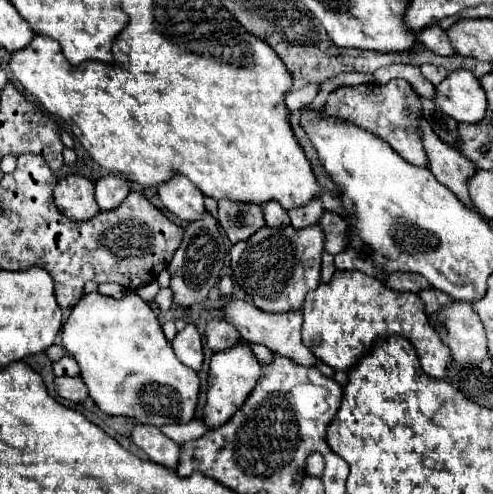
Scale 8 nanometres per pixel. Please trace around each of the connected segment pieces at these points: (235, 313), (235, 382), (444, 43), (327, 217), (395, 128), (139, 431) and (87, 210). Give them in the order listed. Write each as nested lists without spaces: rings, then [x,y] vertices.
[[[230,300],[226,304],[224,312],[226,312],[224,316],[228,318],[228,322],[232,322],[238,328],[238,332],[242,334],[242,338],[248,344],[262,344],[272,354],[286,356],[300,366],[316,366],[318,364],[318,358],[314,358],[314,354],[310,354],[310,348],[306,348],[302,338],[300,338],[300,328],[302,328],[302,314],[300,312],[270,314],[270,312],[258,310],[254,304],[244,302],[244,300]]]
[[[236,344],[234,348],[226,348],[212,356],[210,374],[208,374],[208,402],[204,408],[204,422],[210,428],[218,428],[224,422],[228,422],[230,416],[238,410],[238,406],[242,406],[242,402],[246,402],[246,398],[250,396],[250,390],[254,390],[254,386],[260,378],[260,370],[262,370],[262,366],[258,364],[252,348],[244,346],[244,344],[240,344],[240,346]]]
[[[428,26],[426,30],[418,32],[418,40],[438,56],[454,56],[456,50],[450,44],[448,34],[440,26]]]
[[[324,212],[320,226],[322,226],[324,234],[326,234],[326,252],[330,252],[332,256],[344,252],[346,244],[348,244],[346,220],[342,216],[338,216],[338,214]]]
[[[390,80],[388,84],[340,86],[328,96],[322,114],[326,114],[326,118],[340,118],[352,122],[362,130],[376,134],[414,166],[428,166],[426,150],[422,146],[422,130],[418,126],[418,119],[422,116],[420,96],[406,80]]]
[[[136,424],[130,438],[138,448],[142,448],[148,454],[148,458],[152,462],[162,464],[170,470],[174,470],[178,466],[180,446],[176,442],[172,442],[168,436],[164,436],[158,428],[154,428],[150,424]]]
[[[66,176],[54,188],[56,208],[72,220],[90,220],[100,208],[94,198],[94,182],[86,176]]]

